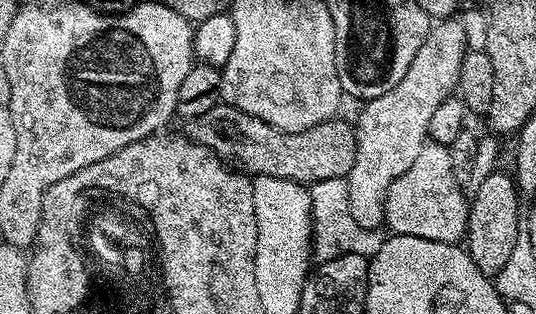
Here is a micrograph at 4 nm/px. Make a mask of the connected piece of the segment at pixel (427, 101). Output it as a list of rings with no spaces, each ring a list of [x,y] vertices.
[[[443,18],[432,23],[421,50],[417,50],[409,70],[405,70],[405,78],[393,90],[360,107],[363,109],[359,112],[359,124],[354,125],[355,161],[345,179],[349,210],[362,228],[378,229],[384,223],[383,200],[389,186],[413,166],[417,154],[428,143],[429,117],[458,89],[461,64],[467,51],[467,32],[459,18]]]

